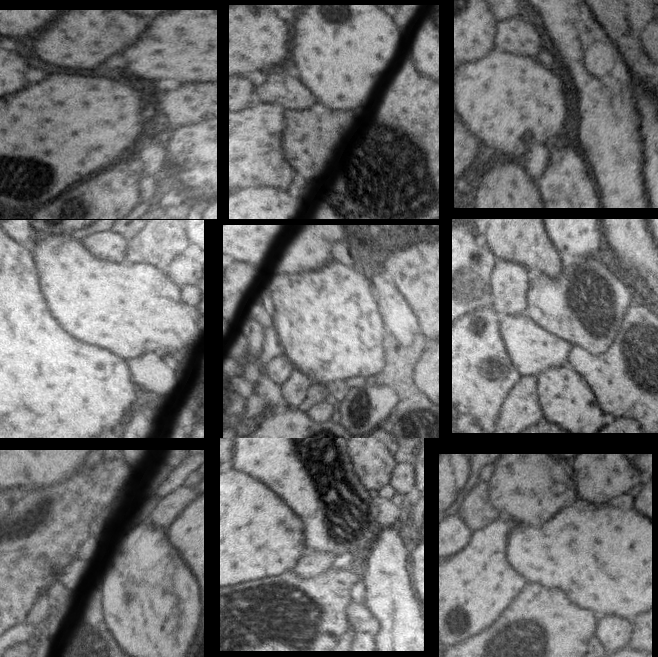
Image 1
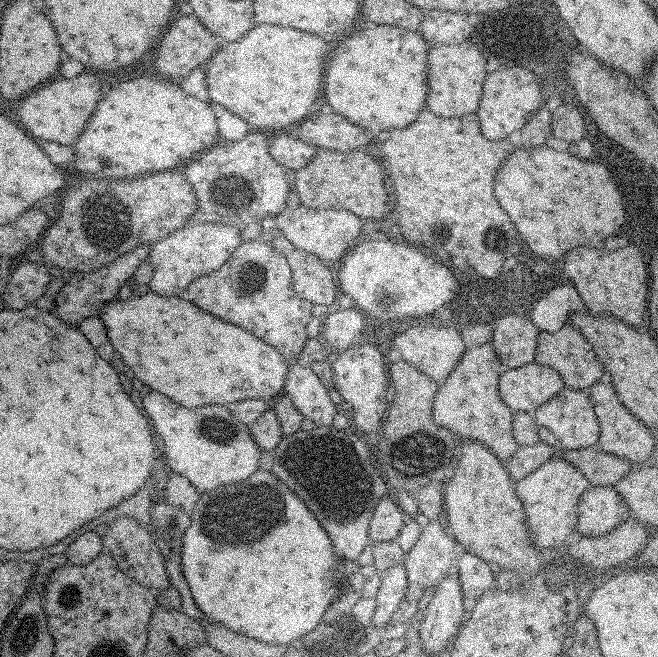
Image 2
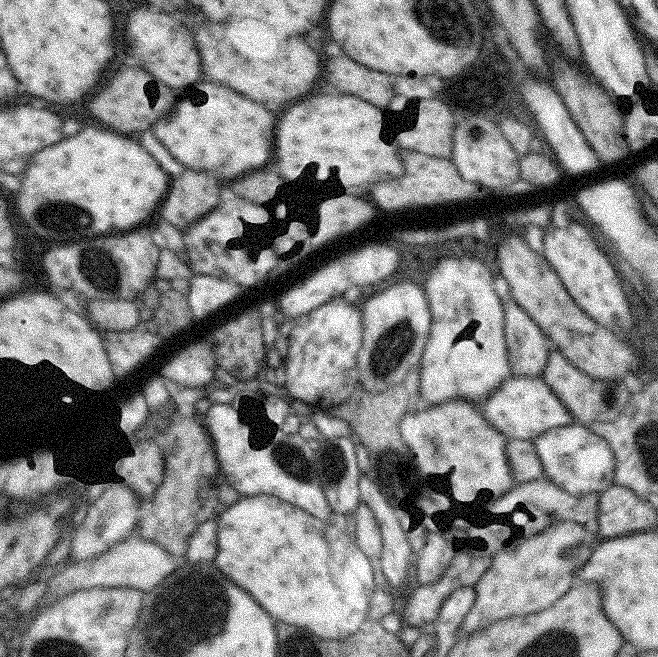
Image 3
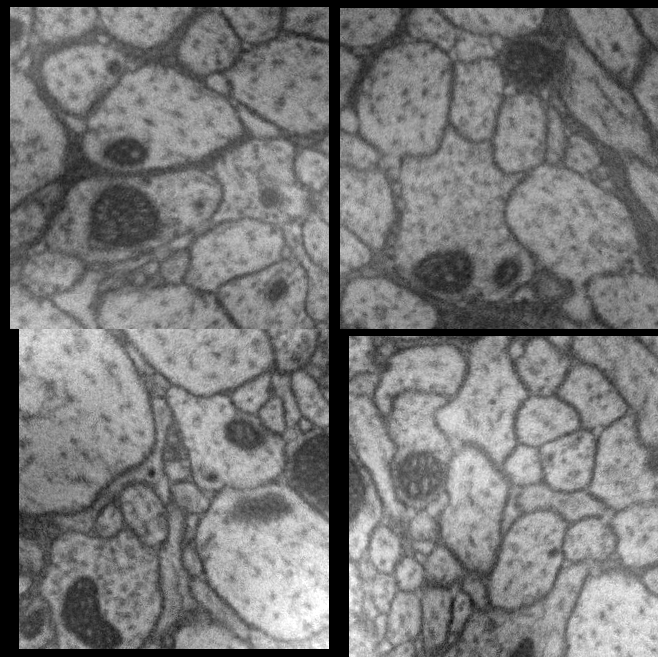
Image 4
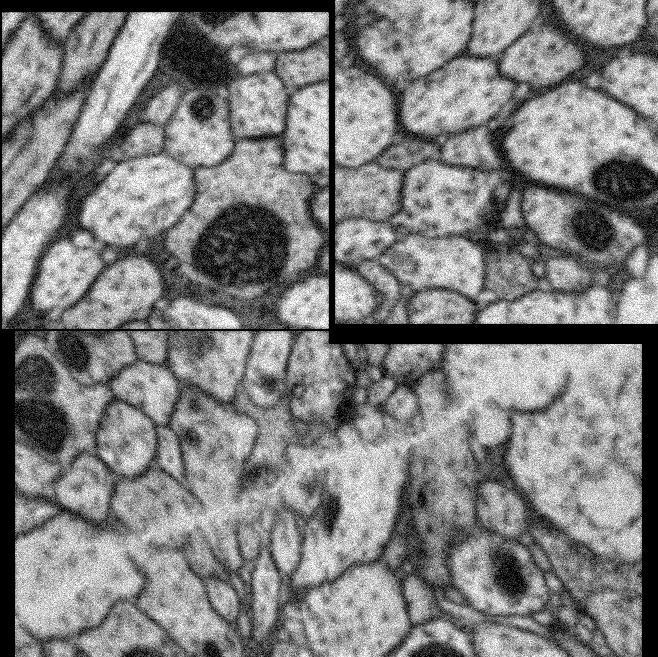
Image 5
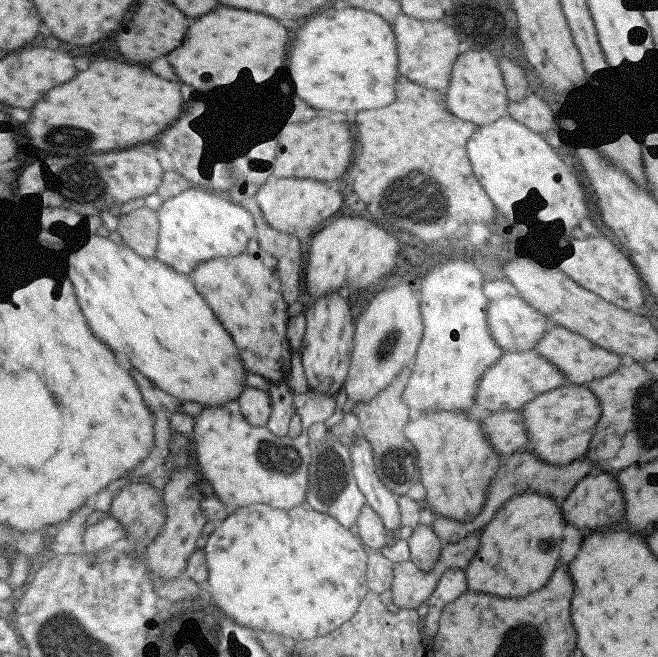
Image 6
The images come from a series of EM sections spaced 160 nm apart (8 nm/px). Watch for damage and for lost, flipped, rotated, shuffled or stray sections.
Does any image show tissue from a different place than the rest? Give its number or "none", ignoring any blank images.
none

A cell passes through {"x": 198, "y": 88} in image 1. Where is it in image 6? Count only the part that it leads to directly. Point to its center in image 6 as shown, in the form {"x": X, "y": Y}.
{"x": 196, "y": 144}

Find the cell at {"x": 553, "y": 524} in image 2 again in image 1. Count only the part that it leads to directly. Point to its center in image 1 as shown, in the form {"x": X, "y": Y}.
{"x": 463, "y": 596}

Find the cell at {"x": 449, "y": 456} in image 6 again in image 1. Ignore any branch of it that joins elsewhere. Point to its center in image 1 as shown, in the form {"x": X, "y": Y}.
{"x": 470, "y": 367}

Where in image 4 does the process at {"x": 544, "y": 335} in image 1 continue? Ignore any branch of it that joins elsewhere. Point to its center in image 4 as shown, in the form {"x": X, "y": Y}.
{"x": 541, "y": 421}

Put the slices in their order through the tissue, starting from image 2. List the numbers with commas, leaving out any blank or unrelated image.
2, 4, 6, 3, 5, 1

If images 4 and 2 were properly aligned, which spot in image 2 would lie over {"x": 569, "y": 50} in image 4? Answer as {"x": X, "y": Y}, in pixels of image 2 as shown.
{"x": 548, "y": 12}

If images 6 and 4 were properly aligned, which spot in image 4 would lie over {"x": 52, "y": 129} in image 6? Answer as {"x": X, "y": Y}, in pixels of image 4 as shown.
{"x": 86, "y": 134}

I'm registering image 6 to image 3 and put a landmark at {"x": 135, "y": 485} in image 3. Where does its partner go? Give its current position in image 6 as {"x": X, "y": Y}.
{"x": 130, "y": 498}

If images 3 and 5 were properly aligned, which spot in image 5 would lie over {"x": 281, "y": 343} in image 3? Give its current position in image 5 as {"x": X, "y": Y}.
{"x": 344, "y": 361}

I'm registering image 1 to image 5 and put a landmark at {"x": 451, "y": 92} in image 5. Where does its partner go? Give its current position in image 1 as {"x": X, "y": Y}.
{"x": 255, "y": 37}

